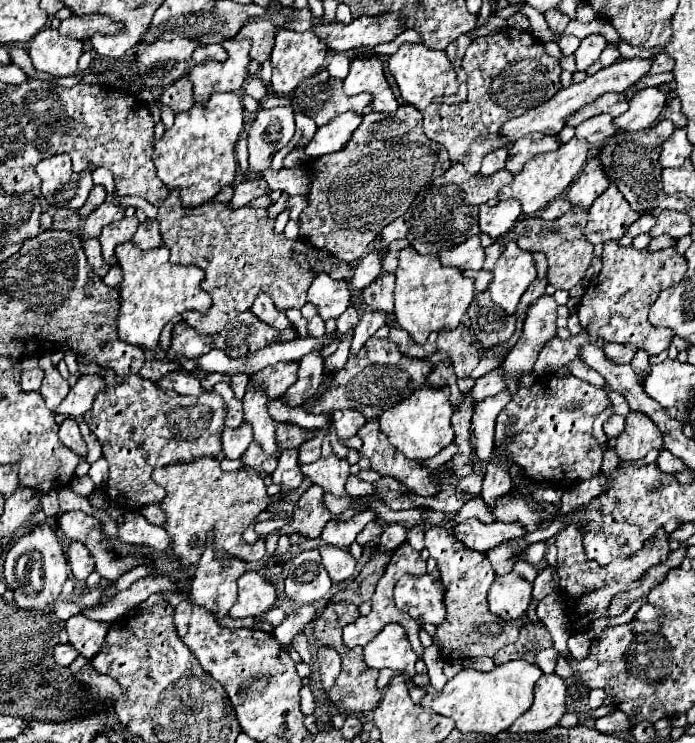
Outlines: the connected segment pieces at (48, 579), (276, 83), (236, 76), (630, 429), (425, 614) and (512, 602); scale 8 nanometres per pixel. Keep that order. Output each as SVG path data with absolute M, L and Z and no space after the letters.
M49 525L35 527L13 543L5 555L3 575L7 587L15 593L15 603L27 611L41 611L57 601L61 595L63 583L67 581L67 559L61 543L55 537L55 531Z
M279 29L275 35L275 47L271 53L271 65L273 65L273 79L271 79L271 87L277 95L287 95L291 93L303 79L315 75L323 63L325 63L325 55L327 49L325 45L321 45L319 37L315 37L313 31L289 31L289 29Z
M225 41L223 47L227 47L227 61L207 61L201 65L191 67L191 71L185 75L193 85L193 97L197 103L205 105L209 101L211 93L215 91L239 91L243 87L243 81L247 77L247 65L249 65L249 41Z
M631 411L625 419L625 429L617 437L613 449L621 461L633 461L645 457L651 449L663 447L663 433L653 425L645 413Z
M427 573L423 577L405 575L395 585L395 605L407 611L413 619L423 623L439 625L445 617L443 589L439 573Z
M517 573L495 577L487 593L489 611L505 621L519 619L531 603L531 589L533 585L521 579Z

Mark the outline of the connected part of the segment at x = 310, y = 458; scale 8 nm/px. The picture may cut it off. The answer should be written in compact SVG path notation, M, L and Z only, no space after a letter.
M317 431L317 437L313 441L307 441L299 447L299 465L309 465L321 457L321 441L323 441L323 431Z

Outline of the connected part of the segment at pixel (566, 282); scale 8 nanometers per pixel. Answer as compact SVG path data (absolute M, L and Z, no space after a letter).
M571 207L565 215L553 221L545 221L541 217L521 219L515 223L511 231L521 249L545 253L549 261L549 271L547 271L549 285L553 285L555 289L569 291L573 285L577 285L585 277L585 271L593 259L593 245L583 235L585 225L587 225L587 209Z

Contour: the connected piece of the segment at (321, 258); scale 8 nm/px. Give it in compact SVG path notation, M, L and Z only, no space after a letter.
M171 191L159 207L157 221L161 225L163 243L171 251L171 263L197 265L205 273L201 287L211 295L213 305L205 315L183 315L201 335L221 331L231 319L249 309L257 293L267 293L281 311L289 307L301 309L317 273L327 271L337 279L347 279L351 275L347 265L335 267L329 253L323 249L313 249L305 241L289 241L283 233L273 233L273 221L267 219L267 209L231 209L223 203L205 203L189 209L181 205L179 193Z

